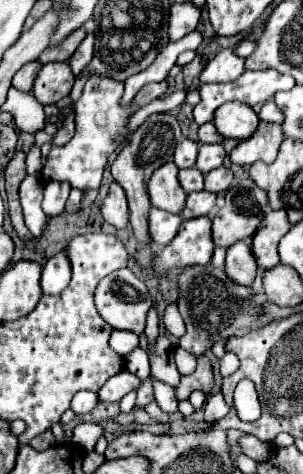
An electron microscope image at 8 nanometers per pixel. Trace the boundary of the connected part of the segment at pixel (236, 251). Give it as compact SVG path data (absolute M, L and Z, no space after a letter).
M238 241L238 245L232 245L226 249L224 271L238 285L244 285L244 287L252 285L252 281L256 277L256 261L246 243Z

